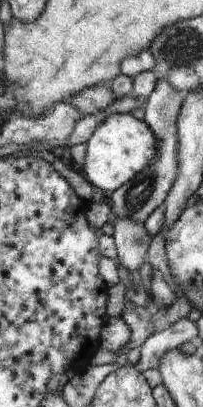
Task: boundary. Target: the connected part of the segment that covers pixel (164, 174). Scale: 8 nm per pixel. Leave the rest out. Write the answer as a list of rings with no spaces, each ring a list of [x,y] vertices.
[[[167,78],[158,80],[153,93],[144,101],[143,108],[145,109],[144,122],[149,126],[149,129],[156,137],[156,156],[152,157],[151,164],[147,168],[143,168],[141,172],[136,174],[132,180],[121,188],[117,188],[115,192],[107,197],[111,203],[112,211],[117,216],[127,216],[133,218],[133,221],[143,222],[148,219],[151,213],[155,212],[161,204],[165,203],[169,192],[172,191],[174,184],[178,179],[178,118],[180,117],[181,109],[185,100],[185,95],[177,88],[172,86],[172,83]]]

